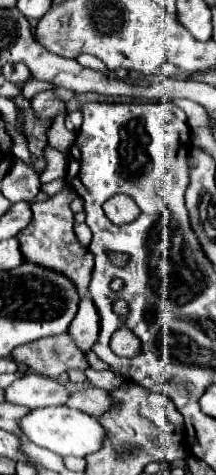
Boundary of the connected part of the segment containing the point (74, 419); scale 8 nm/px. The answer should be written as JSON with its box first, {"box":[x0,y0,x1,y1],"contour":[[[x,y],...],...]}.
{"box":[21,405,107,457],"contour":[[[65,405],[31,411],[29,415],[23,417],[21,429],[29,441],[33,441],[35,445],[41,445],[45,449],[51,449],[51,451],[59,453],[61,457],[67,457],[67,455],[87,457],[87,455],[99,451],[103,447],[103,439],[107,433],[93,415],[87,415],[79,409],[69,409]]]}

